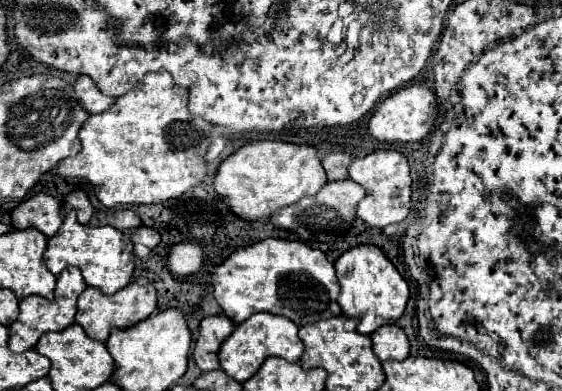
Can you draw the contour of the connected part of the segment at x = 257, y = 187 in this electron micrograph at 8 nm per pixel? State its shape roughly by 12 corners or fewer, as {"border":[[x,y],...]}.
{"border":[[257,140],[227,156],[215,190],[245,220],[327,184],[313,146]]}

